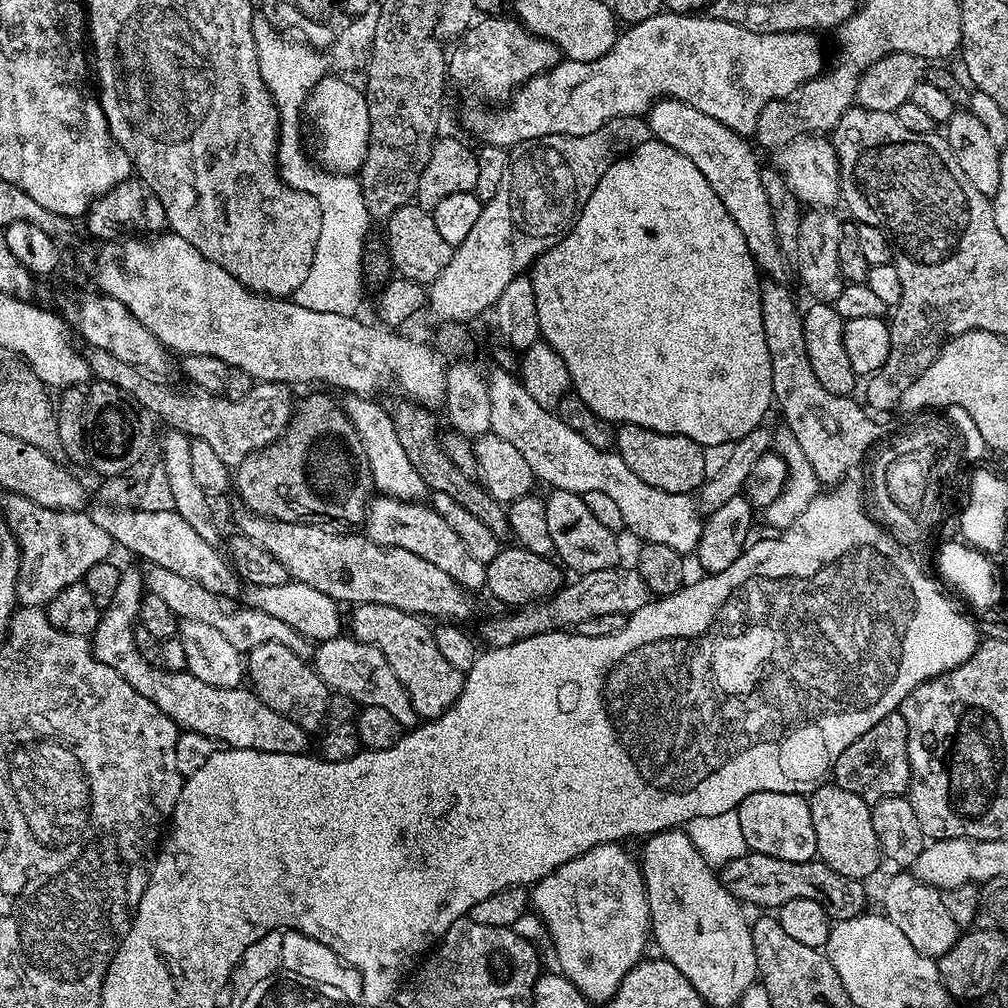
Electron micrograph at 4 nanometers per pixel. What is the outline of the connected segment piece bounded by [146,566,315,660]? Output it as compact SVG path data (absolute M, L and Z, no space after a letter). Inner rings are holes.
M152 566L147 569L146 588L148 592L158 594L158 598L164 599L166 606L170 606L170 610L174 610L174 614L180 620L206 622L206 626L214 626L214 630L219 630L233 644L234 650L242 654L251 652L256 646L262 646L265 642L276 641L281 642L282 646L289 647L294 656L308 660L315 655L313 643L287 626L286 622L281 622L257 608L242 606L234 614L221 612L220 607L217 607L217 596L210 594L210 590L202 590L198 582L190 582L190 578L178 578L178 574L165 568Z

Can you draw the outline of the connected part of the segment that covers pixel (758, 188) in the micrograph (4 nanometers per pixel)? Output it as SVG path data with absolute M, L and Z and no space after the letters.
M657 100L648 109L646 119L649 133L655 139L666 146L674 146L678 154L686 154L686 158L690 158L690 162L702 170L702 178L710 182L710 190L718 194L722 206L726 206L730 218L734 218L738 230L742 230L757 269L765 277L783 281L786 258L774 234L774 214L770 214L770 198L766 198L766 190L762 190L762 164L756 161L752 153L753 145L734 130L722 126L722 122L710 118L710 114L702 114L702 110L694 110L694 106L681 100Z

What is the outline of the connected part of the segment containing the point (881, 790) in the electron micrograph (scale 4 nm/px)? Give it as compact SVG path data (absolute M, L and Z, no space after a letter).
M900 711L886 714L882 722L870 726L866 734L862 734L853 744L846 746L846 750L842 750L842 754L836 759L834 782L842 790L858 794L858 798L867 800L869 805L878 803L882 798L894 798L907 793L908 785L912 783L912 771L908 757L906 718L902 718Z

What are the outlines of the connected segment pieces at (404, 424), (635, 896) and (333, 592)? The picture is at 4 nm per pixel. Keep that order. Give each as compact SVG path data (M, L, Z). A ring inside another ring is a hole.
M402 402L397 408L391 409L394 426L397 428L398 439L406 452L414 469L422 476L425 486L432 492L441 492L449 498L454 498L458 506L464 507L469 514L474 514L487 527L492 530L498 538L509 535L508 513L505 505L499 504L483 486L473 477L462 474L454 462L450 462L443 445L441 444L441 433L436 432L436 420L431 416L425 405L415 402Z
M619 843L603 844L570 858L558 870L542 878L530 888L530 908L543 921L547 935L556 951L559 971L593 1005L607 1005L615 996L622 978L645 959L650 943L650 921L648 899L644 893L644 873L640 870L637 857L627 852Z
M240 510L235 513L235 523L240 524L239 531L248 536L262 550L270 550L282 566L286 566L291 579L302 582L306 586L314 586L314 590L322 590L330 598L344 606L357 604L381 604L382 606L394 606L403 612L410 612L414 616L429 618L428 616L440 616L436 618L451 618L456 622L465 622L472 616L472 600L469 593L450 574L438 570L426 558L418 558L418 554L410 554L410 550L402 550L394 546L382 547L368 539L367 535L347 536L347 531L331 532L316 522L293 522L291 520L272 520L269 516L260 516L256 512Z

